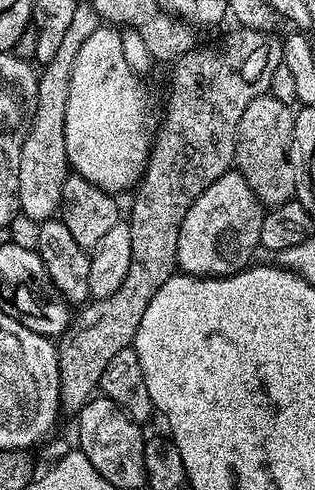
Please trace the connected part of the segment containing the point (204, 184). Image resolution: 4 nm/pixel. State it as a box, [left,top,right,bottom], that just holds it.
[56,28,283,415]

